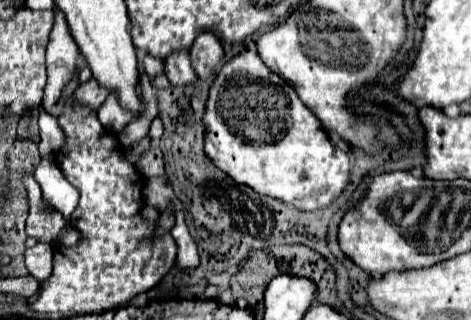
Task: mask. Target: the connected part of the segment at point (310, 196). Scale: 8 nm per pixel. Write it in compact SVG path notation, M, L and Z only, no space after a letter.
M245 50L233 56L215 74L205 102L203 124L207 128L203 150L207 158L235 182L251 186L255 192L283 200L299 208L323 208L341 194L349 180L349 156L323 132L317 116L299 100L295 90L271 72L257 52Z

